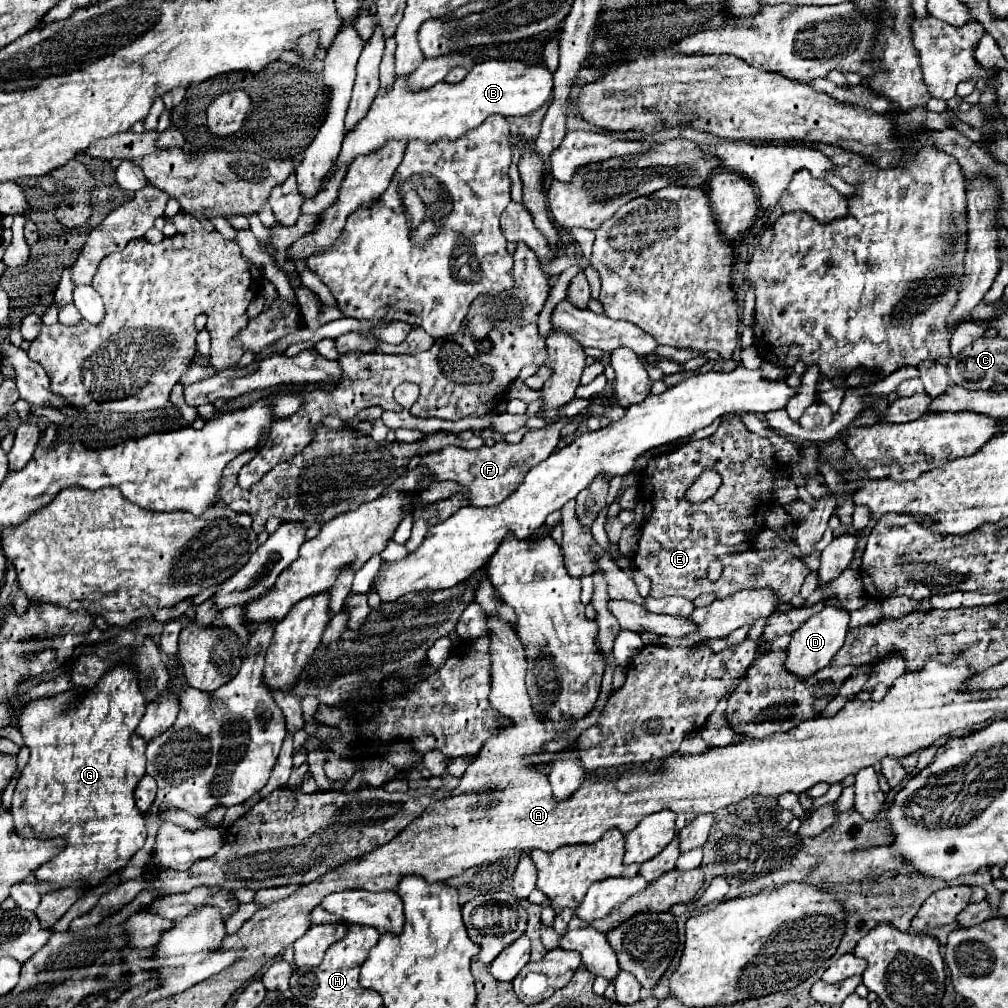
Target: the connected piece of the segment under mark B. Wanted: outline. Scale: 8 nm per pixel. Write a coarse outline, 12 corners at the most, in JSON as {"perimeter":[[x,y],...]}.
{"perimeter":[[480,62],[462,82],[406,90],[396,74],[322,180],[390,140],[456,140],[490,114],[528,116],[554,74]]}

